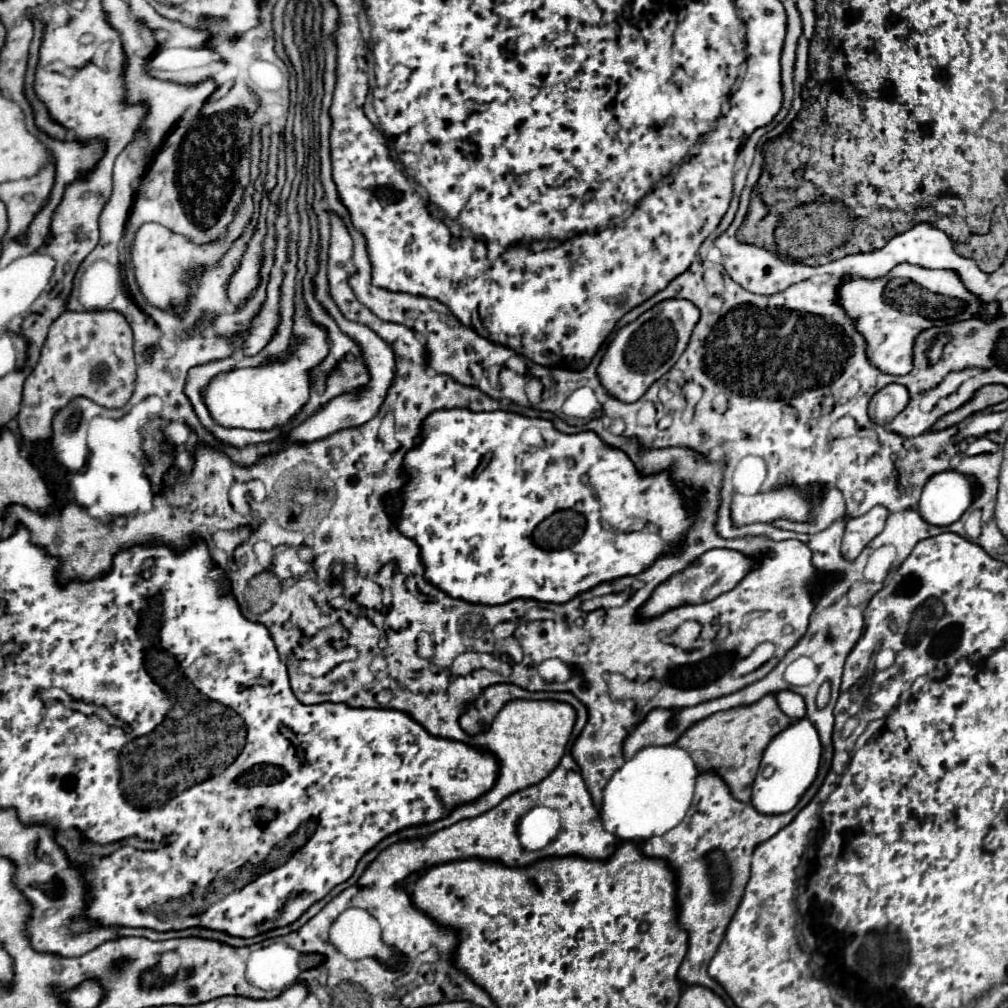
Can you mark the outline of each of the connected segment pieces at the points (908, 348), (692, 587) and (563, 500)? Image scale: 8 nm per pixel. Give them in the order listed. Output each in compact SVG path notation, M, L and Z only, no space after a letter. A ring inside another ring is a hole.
M900 263L878 279L860 279L844 275L836 287L838 303L854 321L856 329L866 339L866 357L882 373L906 375L912 371L912 345L920 331L938 325L944 327L952 321L970 319L976 315L992 317L996 305L980 307L974 297L952 271L930 271L918 265Z
M710 549L710 551L702 553L696 561L692 561L686 569L672 575L664 583L660 583L652 591L648 601L638 609L638 615L640 615L640 619L654 619L680 605L688 605L688 603L696 605L696 603L712 601L718 595L734 589L742 581L742 575L746 575L746 571L750 571L750 567L754 567L754 563L750 563L750 559L746 559L746 555L738 555L738 551Z
M440 409L428 415L422 421L422 431L420 431L420 443L414 445L412 449L406 451L404 461L402 461L402 471L406 473L406 483L400 487L398 497L394 499L392 495L386 495L386 513L388 515L398 515L394 519L396 527L400 533L404 533L408 539L412 539L420 547L420 561L424 565L424 577L428 583L444 591L446 595L454 599L464 599L468 603L480 603L480 605L502 605L514 599L536 599L536 601L548 601L548 603L566 603L578 593L584 593L600 583L618 579L622 575L638 575L638 571L644 571L662 555L662 547L670 547L670 543L678 543L678 535L690 527L686 523L686 511L690 511L684 503L686 499L698 499L698 491L686 489L678 491L672 483L668 473L658 473L658 475L646 475L642 477L634 463L622 451L606 447L598 435L592 431L582 431L576 435L566 435L554 429L554 425L546 419L532 419L524 417L512 411L480 411L474 413L470 409ZM526 429L538 429L542 435L540 445L528 445L522 441L522 433Z

